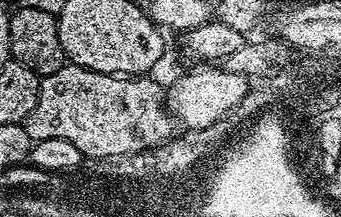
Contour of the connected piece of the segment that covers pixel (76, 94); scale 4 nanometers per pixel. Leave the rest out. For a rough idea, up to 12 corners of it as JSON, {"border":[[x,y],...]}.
{"border":[[66,64],[40,79],[24,130],[85,159],[173,137],[152,76]]}

